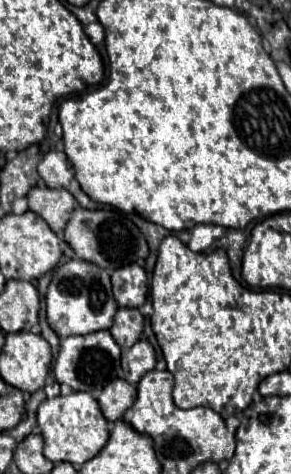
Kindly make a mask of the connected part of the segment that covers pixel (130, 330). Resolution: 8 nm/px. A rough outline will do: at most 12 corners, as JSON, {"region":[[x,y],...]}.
{"region":[[117,309],[109,331],[125,351],[143,331],[137,309]]}

